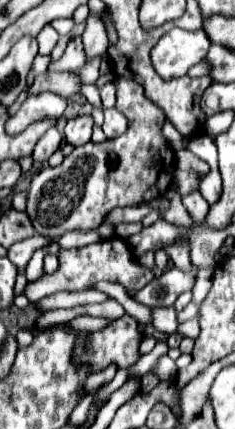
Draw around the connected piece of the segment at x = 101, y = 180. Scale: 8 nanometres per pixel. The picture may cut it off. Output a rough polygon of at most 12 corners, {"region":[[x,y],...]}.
{"region":[[118,77],[128,131],[88,141],[30,183],[50,243],[170,187],[164,113]]}

